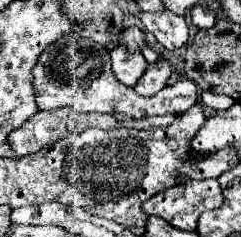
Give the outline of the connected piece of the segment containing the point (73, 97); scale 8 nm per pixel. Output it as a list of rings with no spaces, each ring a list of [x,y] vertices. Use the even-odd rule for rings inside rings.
[[[75,32],[61,36],[47,50],[43,50],[37,66],[33,68],[33,78],[35,78],[33,88],[39,110],[55,110],[71,106],[79,114],[101,112],[125,118],[147,118],[147,116],[167,116],[167,114],[181,116],[189,108],[193,108],[199,100],[197,86],[191,80],[179,80],[177,84],[165,86],[155,96],[149,98],[135,94],[133,88],[121,86],[115,80],[107,48],[89,38],[81,38]]]

